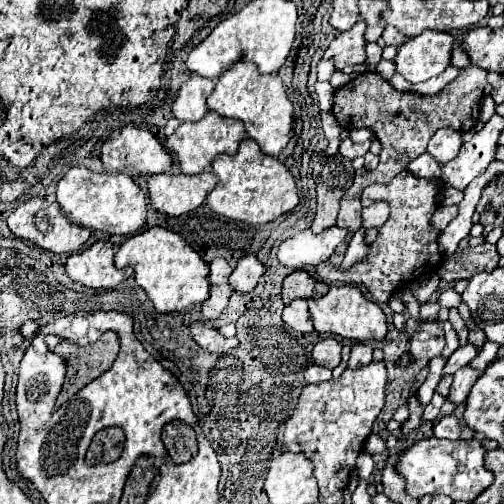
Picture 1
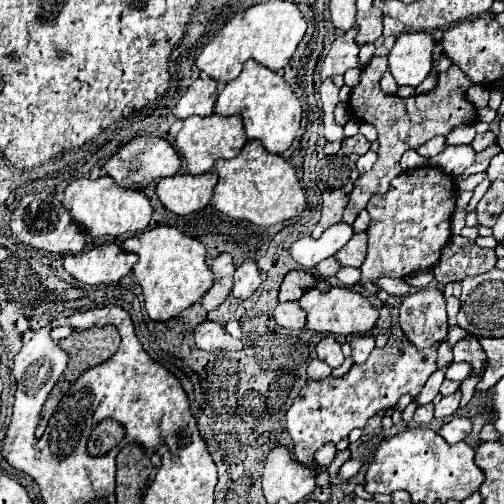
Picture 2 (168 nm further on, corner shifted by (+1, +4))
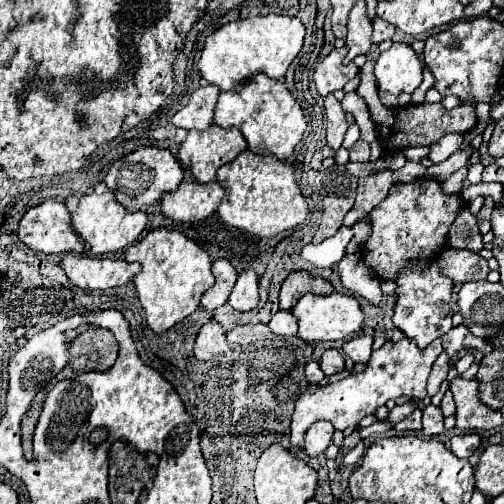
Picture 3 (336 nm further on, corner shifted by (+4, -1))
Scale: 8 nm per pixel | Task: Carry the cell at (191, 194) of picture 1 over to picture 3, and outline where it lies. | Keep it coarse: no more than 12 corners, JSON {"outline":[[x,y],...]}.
{"outline":[[182,182],[160,200],[176,222],[204,220],[216,212],[220,182]]}

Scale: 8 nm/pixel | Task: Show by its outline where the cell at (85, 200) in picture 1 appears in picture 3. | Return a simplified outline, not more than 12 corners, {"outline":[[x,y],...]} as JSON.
{"outline":[[110,190],[80,198],[72,224],[94,254],[134,244],[144,212]]}

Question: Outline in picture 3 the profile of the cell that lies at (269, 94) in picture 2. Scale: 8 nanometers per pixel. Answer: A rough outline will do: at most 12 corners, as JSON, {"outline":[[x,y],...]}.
{"outline":[[284,82],[222,92],[214,122],[254,154],[286,160],[306,130]]}

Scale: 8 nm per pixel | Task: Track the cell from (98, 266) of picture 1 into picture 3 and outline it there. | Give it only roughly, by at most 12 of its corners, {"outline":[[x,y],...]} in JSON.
{"outline":[[64,254],[62,270],[82,290],[130,282],[140,264]]}

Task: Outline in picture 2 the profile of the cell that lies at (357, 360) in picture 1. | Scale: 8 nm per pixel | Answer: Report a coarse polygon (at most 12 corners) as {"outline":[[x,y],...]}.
{"outline":[[373,335],[351,339],[353,361],[365,363],[375,349]]}

